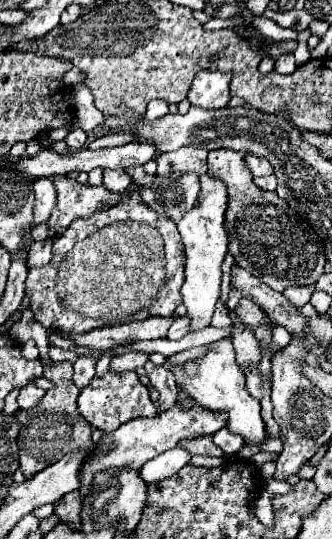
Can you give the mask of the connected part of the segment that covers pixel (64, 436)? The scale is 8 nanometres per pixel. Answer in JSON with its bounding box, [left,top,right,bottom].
[16,362,92,480]

